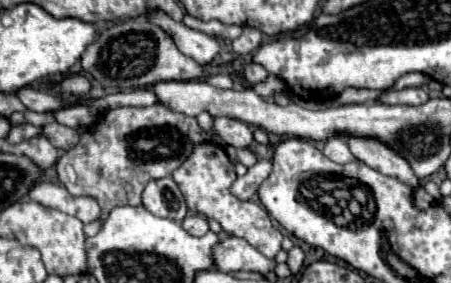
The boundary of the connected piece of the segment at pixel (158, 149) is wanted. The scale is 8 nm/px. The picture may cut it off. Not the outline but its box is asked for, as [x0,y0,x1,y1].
[58,103,210,211]

